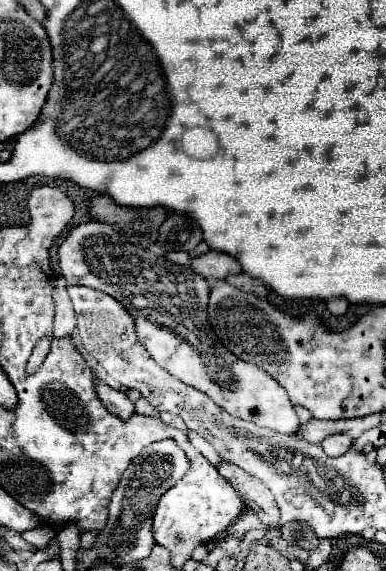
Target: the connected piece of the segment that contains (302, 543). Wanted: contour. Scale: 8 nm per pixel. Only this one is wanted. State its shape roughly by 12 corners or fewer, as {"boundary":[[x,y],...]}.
{"boundary":[[304,521],[282,525],[280,533],[290,545],[318,547],[316,533]]}

